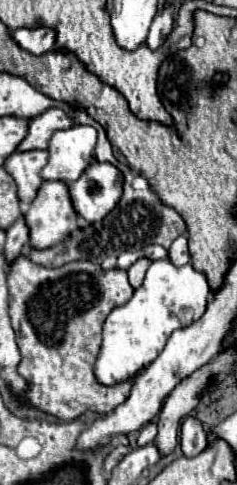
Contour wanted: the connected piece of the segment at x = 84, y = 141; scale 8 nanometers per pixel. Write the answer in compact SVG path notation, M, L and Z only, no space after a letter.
M77 124L67 130L57 130L49 142L49 162L41 170L43 180L75 182L93 160L95 142L97 130L93 126Z

